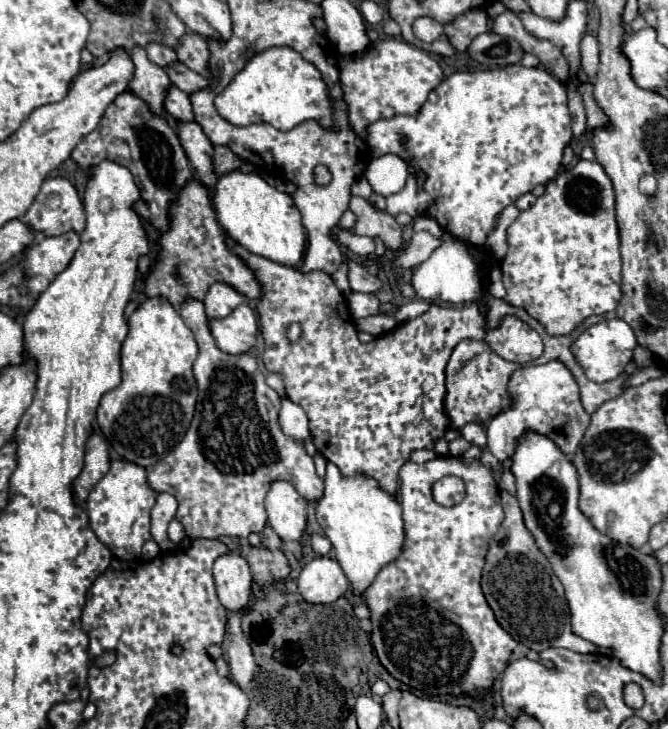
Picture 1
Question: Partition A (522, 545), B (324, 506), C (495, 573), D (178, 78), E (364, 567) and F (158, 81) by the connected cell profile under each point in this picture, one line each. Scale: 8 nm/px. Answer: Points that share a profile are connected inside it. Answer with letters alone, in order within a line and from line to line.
A C
B E
D
F

